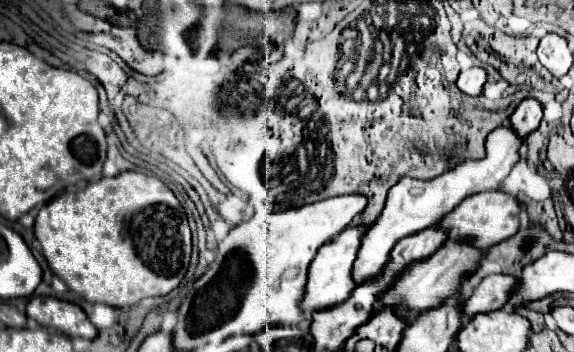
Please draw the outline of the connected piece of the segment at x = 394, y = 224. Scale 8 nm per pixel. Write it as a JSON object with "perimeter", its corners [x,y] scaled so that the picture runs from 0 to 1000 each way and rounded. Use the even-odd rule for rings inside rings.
{"perimeter":[[[878,347],[875,358],[861,364],[847,392],[850,438],[843,455],[812,455],[801,466],[791,466],[784,483],[767,494],[753,511],[725,511],[725,506],[700,506],[690,528],[679,534],[672,585],[659,625],[645,642],[645,653],[634,670],[634,688],[627,699],[627,722],[617,744],[613,790],[617,801],[641,801],[645,790],[655,790],[662,767],[672,756],[683,699],[714,665],[728,665],[732,653],[742,653],[767,631],[774,608],[791,597],[812,557],[833,551],[833,545],[854,545],[868,540],[878,506],[889,494],[892,472],[906,455],[906,420],[909,392],[889,369],[889,347]]]}

